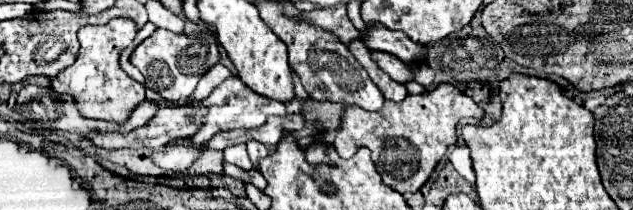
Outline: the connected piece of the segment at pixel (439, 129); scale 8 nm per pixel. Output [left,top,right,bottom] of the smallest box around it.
[333,84,483,194]

